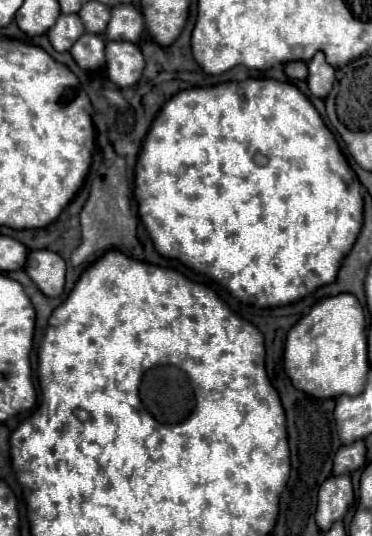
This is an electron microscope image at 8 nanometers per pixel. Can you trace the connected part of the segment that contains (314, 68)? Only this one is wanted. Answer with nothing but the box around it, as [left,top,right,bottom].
[308,51,334,99]

